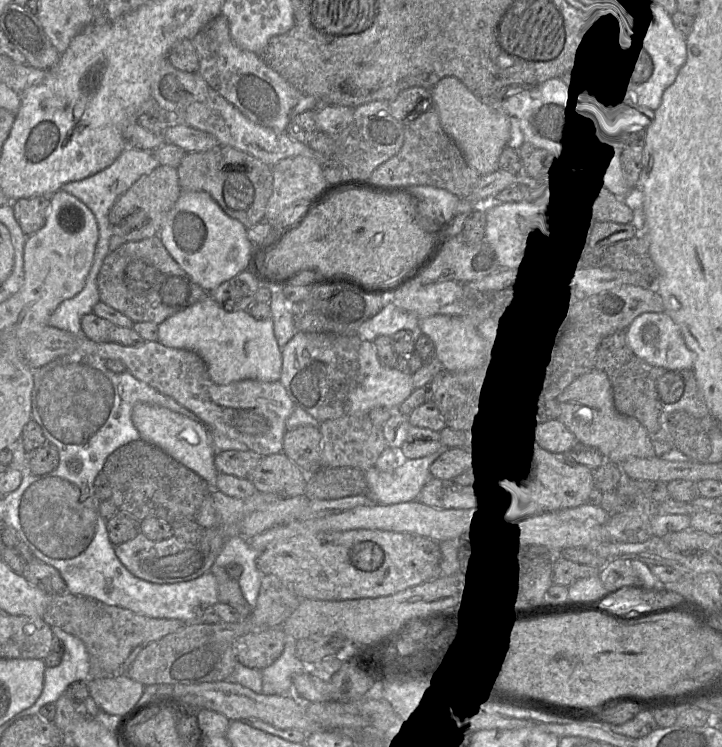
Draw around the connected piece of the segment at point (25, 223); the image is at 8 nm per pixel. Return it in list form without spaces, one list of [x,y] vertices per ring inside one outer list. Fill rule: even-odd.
[[[49,196],[23,198],[10,203],[14,217],[26,236],[35,234],[44,226],[50,205]]]

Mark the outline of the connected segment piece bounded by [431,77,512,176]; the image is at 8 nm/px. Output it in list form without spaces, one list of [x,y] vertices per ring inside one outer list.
[[[444,77],[431,91],[433,105],[438,109],[440,124],[460,148],[468,165],[482,176],[498,170],[500,154],[512,139],[510,117],[497,112],[486,101],[476,97],[456,77]]]

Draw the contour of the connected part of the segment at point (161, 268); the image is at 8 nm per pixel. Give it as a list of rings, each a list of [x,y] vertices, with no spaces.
[[[159,235],[126,242],[105,257],[97,276],[100,301],[121,312],[134,323],[161,323],[166,318],[209,295],[178,265]]]

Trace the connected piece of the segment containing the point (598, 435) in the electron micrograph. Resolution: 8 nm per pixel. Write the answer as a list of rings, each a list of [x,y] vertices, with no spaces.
[[[593,368],[578,377],[561,399],[560,419],[576,436],[579,443],[598,448],[607,461],[621,464],[628,458],[656,456],[645,427],[634,417],[618,412],[615,407],[610,373]]]

